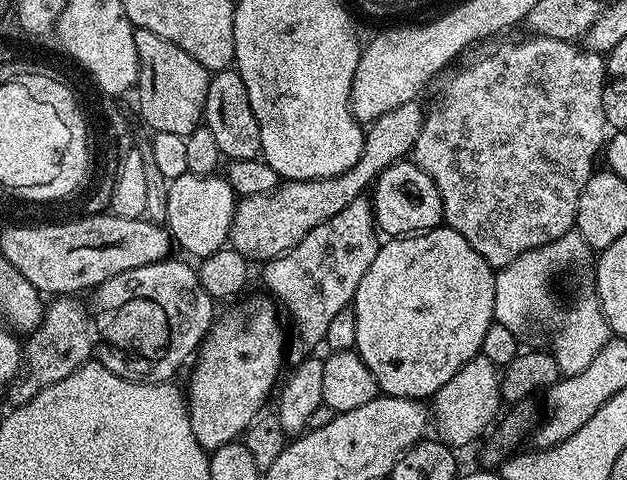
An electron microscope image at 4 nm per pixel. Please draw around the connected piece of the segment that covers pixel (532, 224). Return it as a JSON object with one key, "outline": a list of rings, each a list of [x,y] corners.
{"outline":[[[532,34],[526,35],[526,40],[517,40],[514,44],[501,44],[494,52],[486,54],[482,60],[477,60],[474,64],[469,64],[466,68],[461,68],[449,81],[445,84],[445,89],[441,92],[441,97],[434,102],[433,105],[428,105],[425,113],[425,121],[423,122],[423,130],[419,130],[419,142],[415,142],[411,153],[412,163],[418,164],[429,177],[435,182],[435,186],[439,190],[439,194],[443,198],[443,220],[448,227],[453,228],[459,234],[463,234],[463,238],[467,238],[467,242],[471,242],[471,247],[478,254],[483,254],[483,258],[494,268],[505,268],[511,262],[515,262],[515,258],[519,258],[521,254],[527,254],[531,250],[541,248],[544,244],[555,242],[563,234],[574,231],[577,222],[577,207],[579,206],[579,194],[583,194],[583,190],[587,186],[587,182],[593,179],[595,165],[593,163],[599,160],[603,149],[607,143],[607,125],[605,123],[605,115],[603,114],[603,90],[607,83],[607,73],[605,70],[605,56],[600,52],[590,52],[584,47],[578,46],[576,43],[567,40],[556,40],[555,38],[547,38],[546,36],[535,36]]]}

